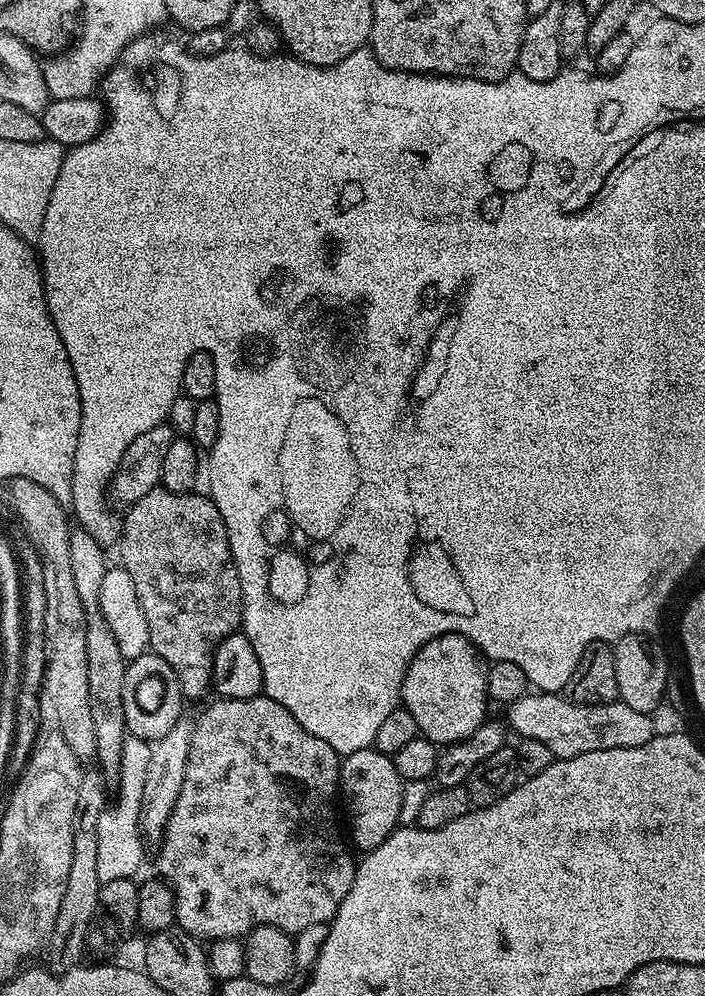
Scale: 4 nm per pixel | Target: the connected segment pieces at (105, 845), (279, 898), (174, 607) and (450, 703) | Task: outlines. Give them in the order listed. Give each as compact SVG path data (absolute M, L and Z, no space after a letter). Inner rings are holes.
M131 734L122 742L122 762L118 781L120 789L117 790L116 796L114 792L114 803L110 810L105 810L100 815L100 823L106 829L97 835L98 870L101 881L135 877L137 875L135 872L139 870L140 863L144 860L146 844L140 835L140 803L151 749L149 741Z
M261 694L261 695L259 695L259 696L255 696L255 697L254 697L254 698L242 698L242 699L241 699L241 700L225 700L225 699L223 699L223 698L216 698L216 699L213 699L213 701L214 701L214 702L213 702L213 704L212 704L212 705L210 705L210 706L209 706L209 708L208 708L208 709L206 709L206 710L205 710L205 712L204 712L204 713L202 713L202 714L201 714L201 716L200 716L200 717L198 717L198 718L197 718L197 717L195 717L195 720L194 720L194 723L193 723L193 726L192 726L192 741L191 741L191 742L190 742L190 758L189 758L189 759L188 759L188 761L187 761L187 762L186 762L186 778L185 778L185 779L184 779L184 781L183 781L183 782L182 782L182 794L178 794L178 802L177 802L177 803L176 803L176 805L175 805L175 806L174 806L174 810L173 810L173 811L172 811L172 813L171 813L171 814L170 814L170 822L169 822L169 823L168 823L168 825L167 825L167 826L166 826L166 830L165 830L165 831L164 831L164 839L163 839L163 840L161 840L161 841L160 841L160 843L159 843L159 845L158 845L158 851L160 851L160 872L161 872L161 873L160 873L160 872L159 872L159 875L160 875L160 876L161 876L161 877L163 877L163 879L164 879L164 880L165 880L165 881L166 881L166 883L167 883L167 885L168 885L168 887L169 887L169 888L171 888L171 890L172 890L172 896L173 896L173 898L174 898L174 899L176 899L176 924L177 924L177 925L178 925L178 927L179 927L179 929L180 929L180 931L181 931L181 932L188 932L188 933L189 933L189 934L191 934L191 935L192 935L192 936L193 936L193 937L195 937L195 938L196 938L196 940L198 940L198 941L200 941L200 942L213 942L213 941L216 941L216 940L220 940L220 939L230 939L230 938L232 938L232 937L237 937L237 938L240 938L240 937L243 937L243 936L244 936L244 935L245 935L245 934L247 934L247 933L249 933L249 932L251 932L251 931L252 931L252 929L254 929L254 928L257 928L257 926L258 926L258 925L260 925L260 924L269 924L269 925L270 925L270 926L274 926L274 927L275 927L275 928L280 928L280 929L281 929L281 930L283 930L283 931L284 931L284 932L286 932L286 933L289 933L289 934L297 934L297 933L296 933L296 932L304 932L304 931L306 931L306 930L307 930L307 928L312 928L312 927L314 927L314 926L315 926L315 924L321 924L321 926L324 926L324 925L327 925L327 924L328 924L328 923L329 923L329 922L331 922L331 921L332 921L332 920L333 920L333 919L334 919L334 917L336 917L336 911L337 911L337 910L339 910L339 908L340 908L340 907L341 907L341 906L342 906L342 902L343 902L343 901L344 901L344 899L345 899L345 898L346 898L346 894L347 894L347 893L348 893L348 891L349 891L349 890L350 890L350 886L351 886L351 885L352 885L352 883L353 883L353 882L354 882L354 878L355 878L355 877L356 877L356 866L357 866L357 863L358 863L358 860L357 860L357 857L355 857L355 858L354 858L354 857L352 857L352 856L351 856L351 854L350 854L350 853L348 853L348 848L349 848L349 845L348 845L348 844L347 844L347 843L346 843L346 840L345 840L345 844L346 844L346 845L344 845L344 840L343 840L343 838L342 838L342 837L340 837L340 832L339 832L339 830L338 830L338 829L336 829L336 812L335 812L335 810L334 810L334 809L332 809L332 803L334 803L334 802L335 802L335 800L336 800L336 803L337 803L337 800L338 800L338 789L339 789L339 786L340 786L340 765L341 765L341 763L342 763L342 757L341 757L341 755L340 755L340 753L339 753L339 752L336 752L336 751L335 751L335 750L333 750L333 748L331 748L331 747L330 747L330 745L329 745L329 744L327 744L327 743L326 743L326 742L322 742L322 738L314 738L314 734L310 734L310 730L306 730L306 729L305 729L305 728L303 728L303 727L302 727L302 726L298 726L298 722L297 722L297 721L296 721L296 719L295 719L295 718L294 718L294 714L290 714L290 710L286 710L286 706L282 706L282 705L281 705L281 704L279 704L279 703L278 703L278 702L274 702L274 701L273 701L273 700L272 700L272 699L270 699L270 697L269 697L269 696L267 696L267 694Z
M158 486L130 505L124 520L122 516L122 527L118 532L119 563L134 581L138 606L142 606L142 614L146 614L148 647L174 670L181 693L192 700L210 692L212 654L230 633L241 627L244 614L244 595L236 564L232 561L226 522L222 522L222 514L218 514L218 506L213 500L207 495L196 495L195 491L171 492Z
M447 632L422 645L404 675L402 704L414 714L420 736L433 744L447 746L470 738L485 722L484 711L490 707L486 664L476 645L457 632Z

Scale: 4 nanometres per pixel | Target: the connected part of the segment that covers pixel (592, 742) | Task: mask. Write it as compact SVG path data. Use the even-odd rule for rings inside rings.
M536 690L518 698L518 702L507 705L506 712L508 712L507 727L513 733L516 731L517 737L537 739L553 752L557 760L569 760L578 754L590 754L594 750L618 750L619 748L646 746L646 742L650 742L654 735L653 717L649 713L633 710L632 707L626 706L621 699L612 704L576 704L563 695Z

